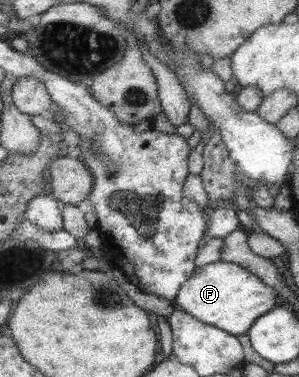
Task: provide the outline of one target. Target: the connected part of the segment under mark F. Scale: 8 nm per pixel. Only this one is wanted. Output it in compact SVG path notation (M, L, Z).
M227 262L208 263L199 267L181 284L173 303L177 303L193 319L212 325L231 335L243 335L253 323L275 307L277 293L255 274L240 265Z

